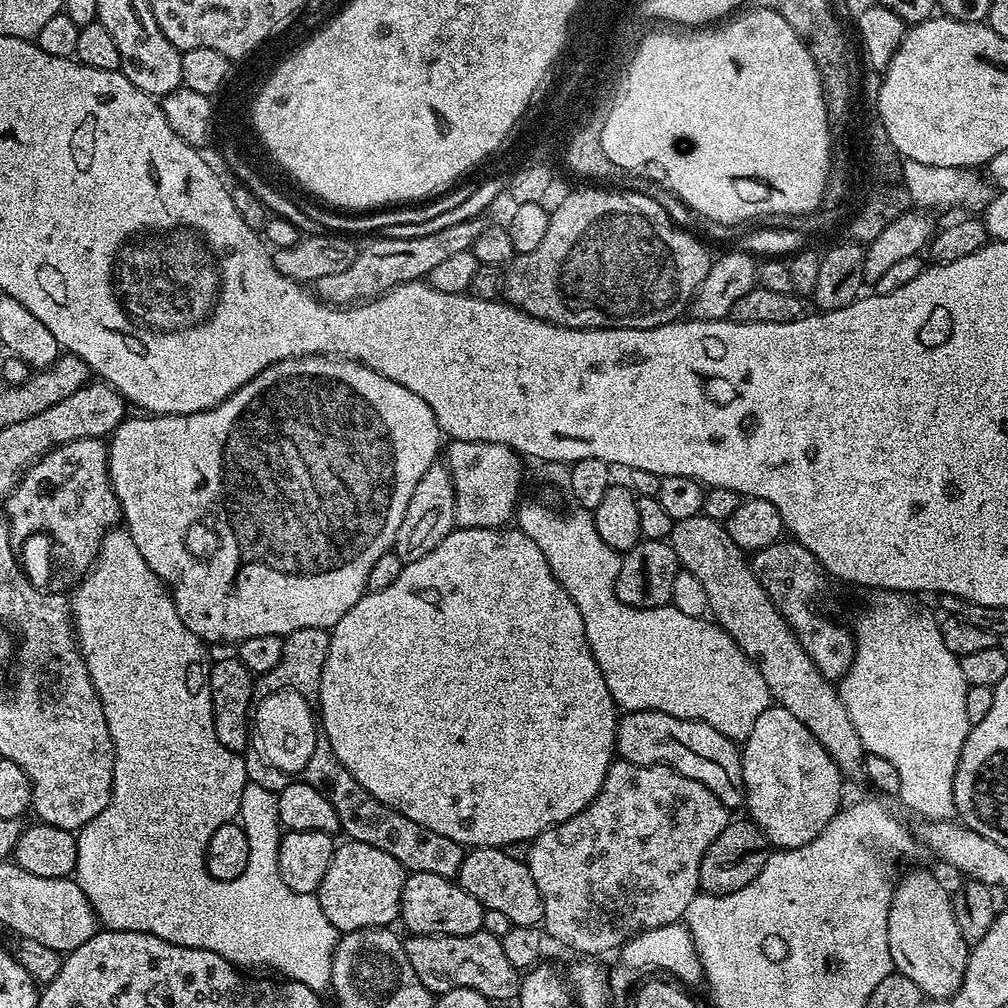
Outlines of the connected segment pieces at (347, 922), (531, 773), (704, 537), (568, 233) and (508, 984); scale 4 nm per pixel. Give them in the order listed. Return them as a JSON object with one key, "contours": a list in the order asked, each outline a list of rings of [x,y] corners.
{"contours":[[[[345,839],[343,843],[336,844],[336,853],[330,858],[326,878],[322,878],[319,890],[314,893],[322,906],[322,914],[330,918],[340,934],[395,925],[400,918],[406,869],[390,858],[386,850],[378,850],[378,846],[366,846],[366,842],[350,839]]],[[[457,526],[450,534],[446,534],[446,538],[442,538],[442,542],[438,542],[438,546],[434,546],[434,550],[430,550],[430,554],[426,554],[426,558],[418,558],[418,562],[404,565],[402,574],[398,574],[398,578],[394,578],[394,582],[390,582],[390,586],[386,586],[386,590],[365,591],[364,596],[358,602],[354,602],[354,606],[350,606],[350,610],[346,610],[346,614],[342,614],[340,621],[333,624],[330,629],[328,653],[326,662],[322,666],[322,678],[320,679],[318,720],[322,725],[323,735],[330,742],[338,762],[342,762],[342,766],[346,766],[346,770],[350,770],[350,774],[356,779],[358,786],[362,786],[367,792],[374,794],[374,798],[378,798],[378,802],[382,802],[386,806],[398,810],[398,814],[410,818],[410,822],[418,822],[418,826],[434,830],[434,834],[446,834],[446,838],[454,838],[454,842],[465,845],[469,849],[504,849],[510,842],[522,842],[523,840],[531,842],[547,828],[555,828],[556,825],[574,818],[574,814],[578,814],[582,810],[586,810],[586,806],[590,806],[590,802],[596,797],[606,778],[608,767],[612,765],[613,759],[617,755],[618,709],[606,686],[606,678],[602,678],[602,670],[598,670],[598,662],[594,662],[594,654],[586,642],[582,614],[578,614],[578,606],[574,606],[574,598],[570,598],[570,594],[566,594],[566,590],[558,582],[558,578],[554,578],[554,574],[550,570],[550,562],[546,562],[546,554],[542,554],[542,550],[538,550],[534,541],[526,538],[526,534],[516,526],[502,528],[461,528]]],[[[703,514],[682,518],[672,526],[670,543],[685,572],[694,574],[706,589],[706,602],[711,619],[734,638],[736,645],[756,665],[766,682],[768,693],[779,707],[790,710],[823,746],[838,766],[841,776],[849,781],[864,780],[865,751],[854,722],[842,702],[837,685],[825,678],[816,663],[806,654],[802,642],[766,594],[762,582],[752,573],[749,557],[730,538],[721,521]]],[[[588,186],[592,188],[580,188],[576,196],[564,196],[560,205],[551,209],[546,226],[546,235],[542,242],[538,242],[535,250],[521,252],[507,265],[503,273],[503,295],[507,303],[516,308],[521,308],[526,314],[530,314],[539,320],[549,320],[551,324],[557,324],[563,328],[657,328],[663,324],[670,324],[673,320],[681,319],[689,311],[692,296],[702,286],[702,278],[710,270],[713,257],[708,256],[704,244],[696,236],[687,232],[688,228],[681,226],[669,215],[669,209],[660,200],[647,196],[645,192],[621,190],[616,186]]],[[[483,930],[465,936],[409,935],[404,940],[404,949],[406,950],[406,958],[410,958],[410,966],[414,966],[414,974],[418,974],[422,986],[426,986],[433,994],[441,994],[454,987],[470,987],[471,990],[476,990],[491,1002],[497,1002],[497,1000],[512,1002],[517,999],[522,972],[506,959],[499,936]]]]}

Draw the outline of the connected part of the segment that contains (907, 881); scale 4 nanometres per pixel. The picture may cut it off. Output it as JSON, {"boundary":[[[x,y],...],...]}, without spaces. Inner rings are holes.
{"boundary":[[[908,872],[901,880],[895,881],[892,901],[888,907],[888,945],[893,969],[910,978],[910,982],[915,982],[925,997],[946,1000],[958,990],[966,974],[970,946],[962,938],[962,930],[958,930],[949,889],[940,885],[938,877],[928,872]]]}

